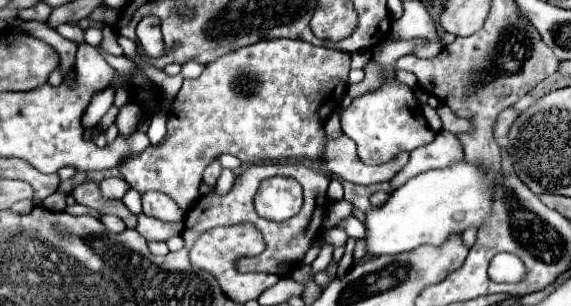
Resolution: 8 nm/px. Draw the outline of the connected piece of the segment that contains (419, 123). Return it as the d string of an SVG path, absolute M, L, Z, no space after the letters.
M422 38L409 39L408 41L387 42L377 46L372 51L372 59L385 70L385 83L381 89L373 93L365 93L361 97L355 97L351 105L341 115L341 127L343 133L357 143L359 159L365 165L383 165L391 161L397 153L407 151L411 153L417 147L423 147L435 139L433 131L427 127L427 121L421 113L421 105L415 99L413 89L407 85L401 85L395 79L393 65L401 56L413 54L415 49L424 45L427 40Z

